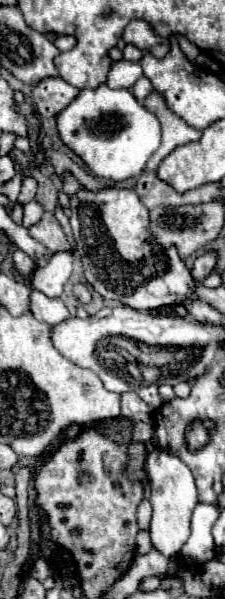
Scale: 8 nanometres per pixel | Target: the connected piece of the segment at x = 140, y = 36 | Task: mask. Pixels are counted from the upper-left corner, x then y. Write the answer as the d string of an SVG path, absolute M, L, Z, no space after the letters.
M131 20L123 32L123 40L143 52L153 54L155 58L163 58L169 52L169 40L153 34L149 24L143 20Z

